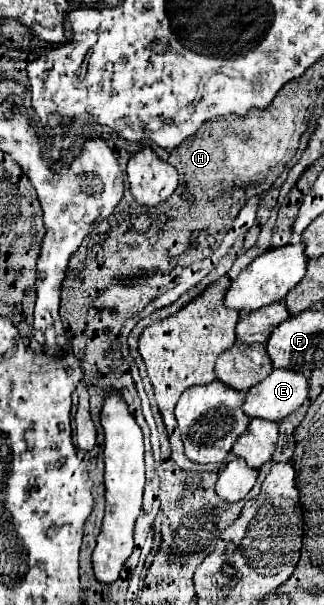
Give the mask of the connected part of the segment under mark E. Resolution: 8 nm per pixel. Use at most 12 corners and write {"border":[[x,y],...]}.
{"border":[[274,369],[246,393],[248,417],[282,421],[308,397],[308,377]]}

